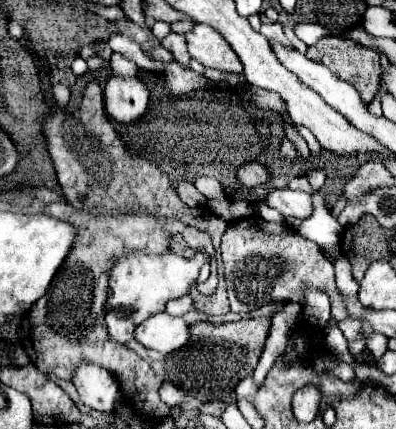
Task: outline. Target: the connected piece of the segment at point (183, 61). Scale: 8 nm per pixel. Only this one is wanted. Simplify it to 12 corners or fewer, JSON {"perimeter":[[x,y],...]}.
{"perimeter":[[174,32],[162,40],[180,66],[188,68],[184,34]]}

